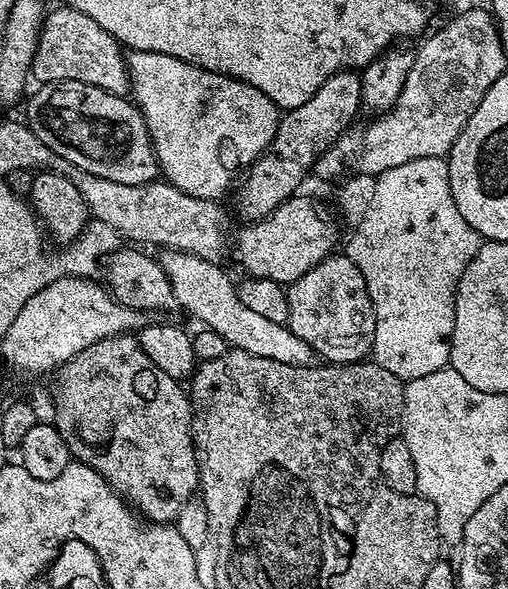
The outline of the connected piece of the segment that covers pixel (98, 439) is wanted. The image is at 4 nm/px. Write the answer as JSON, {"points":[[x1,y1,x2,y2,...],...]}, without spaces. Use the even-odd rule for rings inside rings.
{"points":[[130,333,113,335,107,339,96,341,96,345,88,345,88,349,76,353,76,357,72,357,67,363,63,363,61,367,57,368,57,375,58,388,54,391,54,416,52,416,52,422,58,428,60,437,64,437,71,456,77,462,86,463,92,469,96,469,96,473,100,473,100,477,107,479,111,487,123,499,133,504,138,514,145,517,149,522,173,524,177,520,182,507,191,502,199,490,198,452,194,449,194,438,192,437,194,410,190,408,190,396,187,388,179,380,168,377,168,373,164,373,164,369,159,369,152,362,152,357,148,357,148,353,144,353,144,349,138,344,137,338]]}

